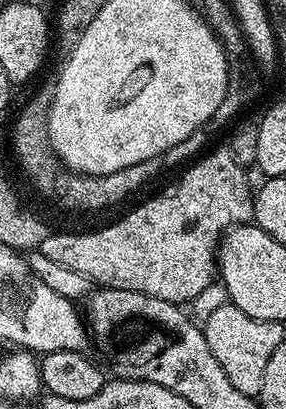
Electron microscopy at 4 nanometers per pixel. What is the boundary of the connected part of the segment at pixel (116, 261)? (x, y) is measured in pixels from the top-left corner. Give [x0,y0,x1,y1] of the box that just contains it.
[39,148,254,304]

